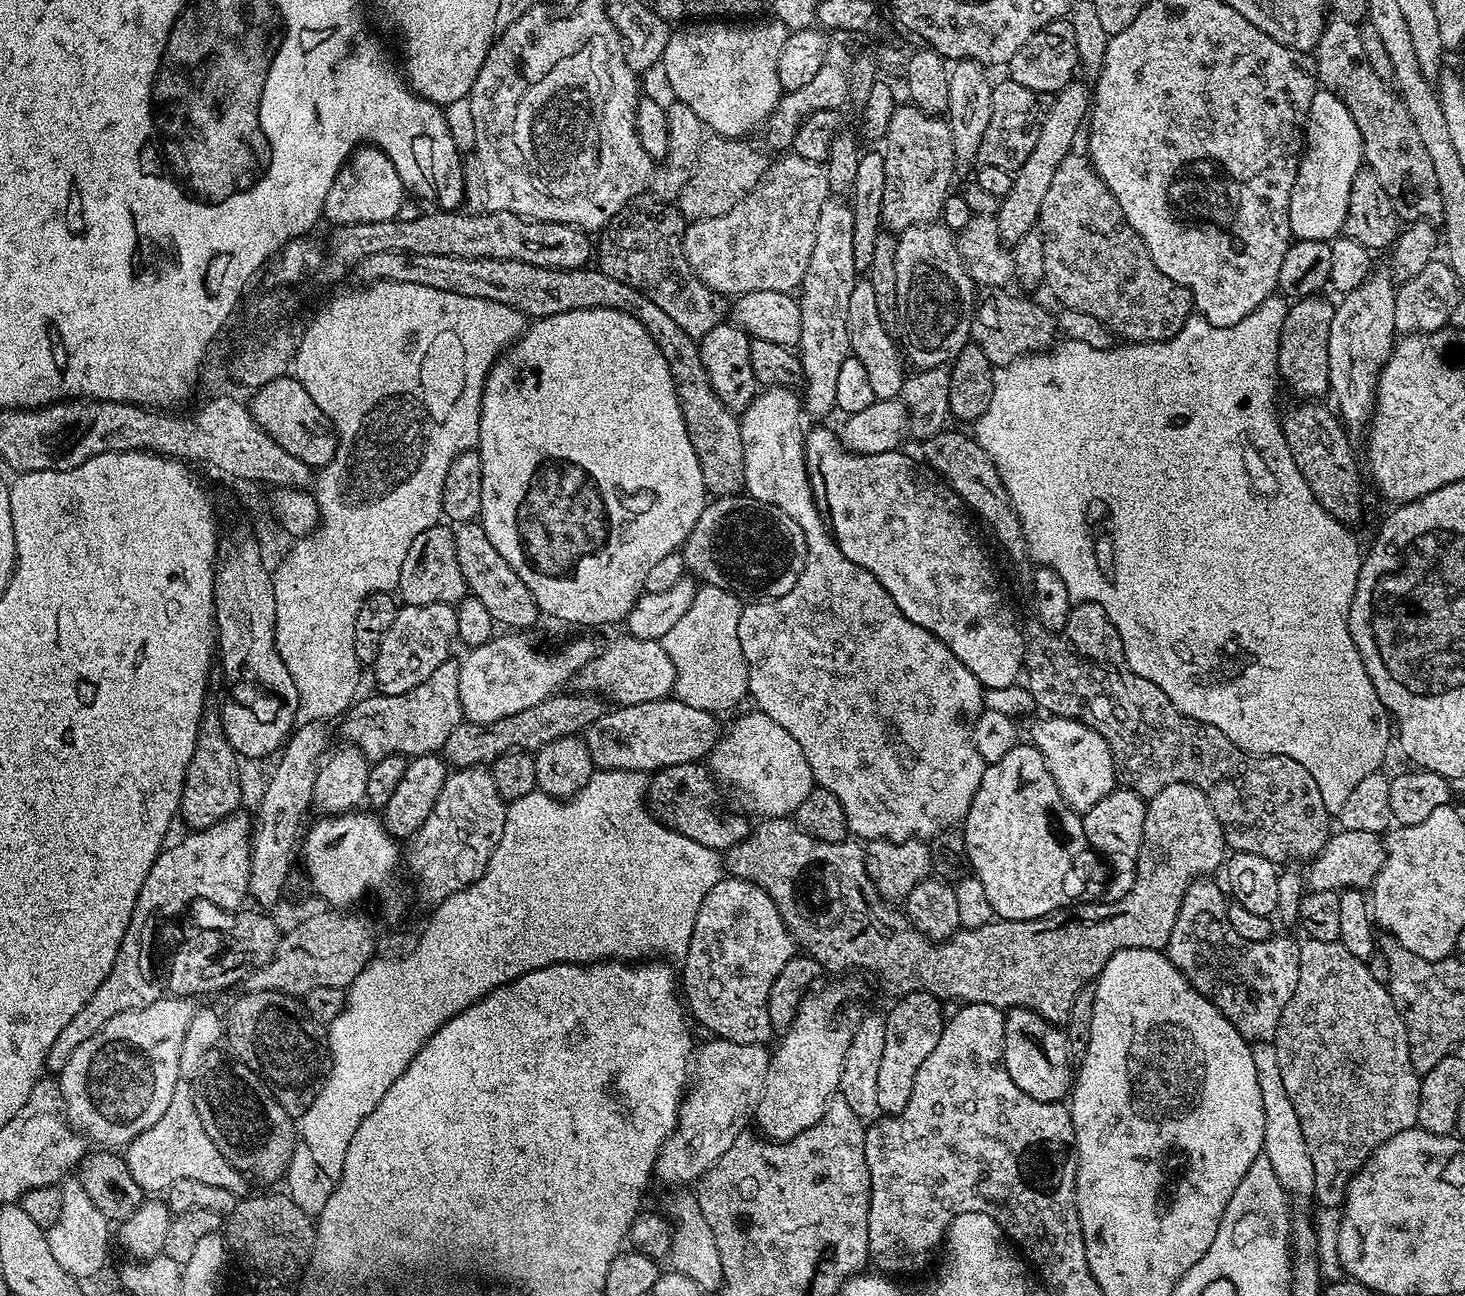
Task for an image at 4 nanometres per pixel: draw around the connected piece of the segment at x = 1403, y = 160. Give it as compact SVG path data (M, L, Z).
M1339 18L1329 19L1325 23L1324 33L1314 49L1314 72L1319 83L1327 91L1333 92L1346 106L1346 110L1350 110L1358 134L1364 143L1364 164L1371 172L1378 174L1378 182L1382 182L1382 190L1386 190L1401 221L1439 221L1444 211L1442 194L1438 194L1438 178L1434 175L1434 162L1430 162L1430 154L1422 143L1422 134L1418 134L1418 126L1414 126L1414 118L1410 118L1395 87L1389 81L1378 78L1378 74L1374 74L1370 58L1362 46L1362 34L1357 25Z

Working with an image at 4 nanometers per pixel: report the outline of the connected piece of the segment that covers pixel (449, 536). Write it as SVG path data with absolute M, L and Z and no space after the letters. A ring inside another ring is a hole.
M437 522L430 530L422 530L410 550L406 550L406 559L402 561L402 574L398 585L398 596L404 604L430 606L431 604L457 605L469 590L458 566L458 553L454 550L454 531L447 523Z

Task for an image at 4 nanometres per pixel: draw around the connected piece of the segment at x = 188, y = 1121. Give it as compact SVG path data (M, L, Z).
M182 1078L178 1086L174 1086L166 1114L162 1114L162 1118L158 1118L150 1130L142 1130L142 1134L130 1141L123 1158L128 1163L130 1174L134 1174L134 1182L138 1182L146 1194L163 1193L174 1182L178 1182L178 1178L194 1178L237 1194L245 1191L244 1173L238 1171L229 1160L222 1158L210 1134L206 1134L206 1126L202 1126L202 1118L198 1118L198 1106L194 1106L194 1090L188 1078Z

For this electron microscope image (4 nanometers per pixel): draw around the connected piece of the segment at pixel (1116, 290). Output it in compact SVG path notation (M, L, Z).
M1068 155L1062 166L1054 170L1050 190L1046 190L1046 198L1042 201L1038 231L1044 238L1043 283L1048 284L1063 307L1082 310L1082 314L1094 314L1109 332L1117 337L1124 336L1120 338L1125 341L1154 344L1158 340L1169 340L1193 315L1192 295L1154 266L1142 238L1128 224L1114 194L1092 168L1092 161L1087 155L1076 155Z

